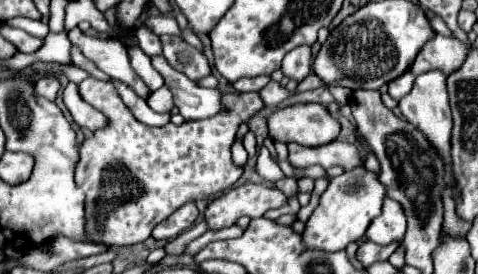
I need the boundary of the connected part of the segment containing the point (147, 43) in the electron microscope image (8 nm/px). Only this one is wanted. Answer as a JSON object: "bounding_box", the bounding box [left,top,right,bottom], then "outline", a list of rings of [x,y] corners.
{"bounding_box":[136,25,162,55],"outline":[[[140,25],[136,29],[136,39],[140,43],[140,49],[146,53],[146,55],[160,55],[162,53],[162,43],[158,39],[158,35],[154,35],[150,29],[146,29],[144,25]]]}

